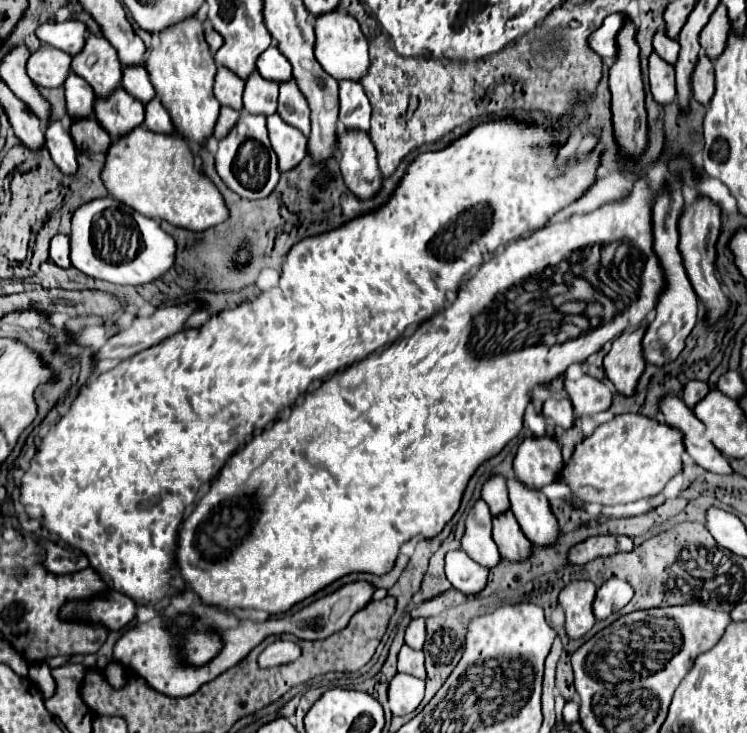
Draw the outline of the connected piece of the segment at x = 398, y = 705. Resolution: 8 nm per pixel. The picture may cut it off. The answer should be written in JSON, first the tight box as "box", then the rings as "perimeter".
{"box":[388,673,426,715],"perimeter":[[[398,673],[390,681],[390,689],[388,689],[392,715],[408,715],[408,713],[412,713],[424,699],[424,685],[426,683],[422,679]]]}

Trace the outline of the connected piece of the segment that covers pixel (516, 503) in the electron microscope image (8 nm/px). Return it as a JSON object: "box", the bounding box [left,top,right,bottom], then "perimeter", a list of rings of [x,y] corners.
{"box":[508,479,560,545],"perimeter":[[[508,479],[508,493],[512,513],[532,545],[552,545],[560,539],[560,523],[542,491],[526,489],[518,479]]]}

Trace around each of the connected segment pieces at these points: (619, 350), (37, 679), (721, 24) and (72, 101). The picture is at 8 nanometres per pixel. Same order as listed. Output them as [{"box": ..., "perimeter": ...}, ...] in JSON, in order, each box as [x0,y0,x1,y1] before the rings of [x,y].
[{"box":[604,327,646,397],"perimeter":[[[640,327],[634,333],[620,335],[614,339],[612,349],[604,357],[604,373],[612,381],[616,393],[630,397],[632,389],[636,389],[636,381],[644,371],[644,357],[640,341],[644,337],[646,327]]]},{"box":[28,662,56,697],"perimeter":[[[45,662],[31,665],[28,677],[40,687],[40,691],[44,693],[44,697],[50,697],[54,693],[56,683],[51,675],[51,669]]]},{"box":[700,3,728,59],"perimeter":[[[720,3],[716,7],[716,11],[712,13],[708,25],[702,29],[700,33],[700,45],[706,51],[706,55],[710,59],[716,59],[724,47],[726,47],[726,39],[728,39],[728,11],[724,9],[724,5]]]},{"box":[64,73,96,119],"perimeter":[[[70,73],[68,79],[64,81],[64,89],[66,89],[66,111],[68,111],[70,119],[90,117],[94,113],[96,97],[86,81],[82,81],[80,77]]]}]

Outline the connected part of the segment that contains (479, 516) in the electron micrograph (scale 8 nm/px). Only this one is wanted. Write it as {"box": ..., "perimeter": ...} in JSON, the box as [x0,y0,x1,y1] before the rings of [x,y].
{"box":[462,499,500,569],"perimeter":[[[480,499],[468,513],[466,533],[462,537],[462,549],[476,563],[492,569],[500,563],[498,547],[492,541],[492,515],[488,505]]]}

